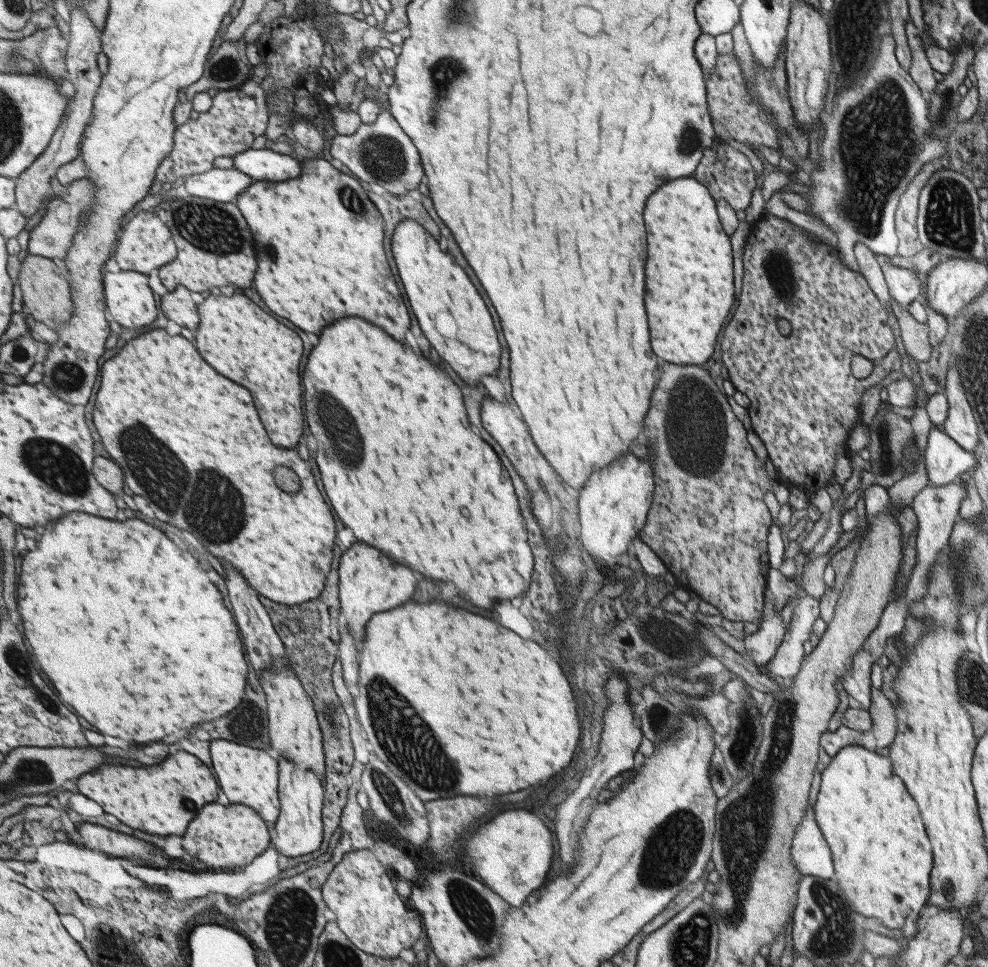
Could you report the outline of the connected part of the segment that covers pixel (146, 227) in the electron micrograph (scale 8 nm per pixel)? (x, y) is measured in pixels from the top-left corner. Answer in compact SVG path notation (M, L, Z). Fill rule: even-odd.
M151 210L141 212L123 227L116 245L114 259L121 269L151 274L153 270L172 263L178 255L179 248L173 238L172 229Z

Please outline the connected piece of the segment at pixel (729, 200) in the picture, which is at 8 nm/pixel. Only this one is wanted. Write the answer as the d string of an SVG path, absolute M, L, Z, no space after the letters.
M719 141L713 144L712 148L705 150L703 158L700 159L695 174L693 174L693 178L705 185L714 198L723 199L734 211L744 211L749 205L756 177L757 175L745 155Z

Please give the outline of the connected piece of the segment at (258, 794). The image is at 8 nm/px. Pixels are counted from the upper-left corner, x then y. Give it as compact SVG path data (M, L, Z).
M215 740L211 744L211 756L215 762L217 780L220 780L223 793L232 803L246 804L269 822L277 822L281 816L280 800L280 761L265 749L251 748L231 740Z

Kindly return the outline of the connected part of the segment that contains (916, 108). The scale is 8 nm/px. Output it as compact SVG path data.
M883 35L879 42L875 61L865 79L859 79L854 86L832 94L830 112L825 114L821 129L818 130L819 163L809 171L811 185L799 189L800 195L809 204L807 214L821 220L835 232L837 244L833 247L841 252L841 261L857 272L859 270L853 256L856 242L865 244L875 255L891 257L897 254L898 240L893 215L899 195L923 164L940 159L948 148L946 141L929 133L928 100L923 98L915 82L896 59L896 41L891 35Z

